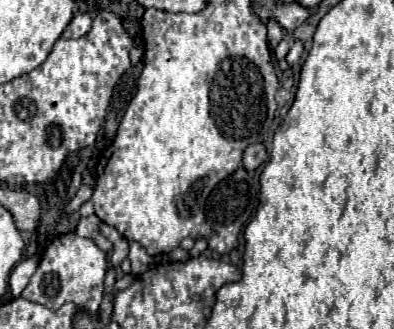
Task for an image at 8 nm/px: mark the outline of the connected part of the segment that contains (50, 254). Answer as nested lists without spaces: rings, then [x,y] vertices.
[[[65,233],[55,237],[41,257],[37,271],[31,275],[31,281],[23,289],[27,301],[45,305],[47,309],[59,309],[65,301],[73,301],[77,309],[95,313],[103,297],[103,279],[107,271],[107,253],[101,251],[91,239],[83,239],[77,233]]]

